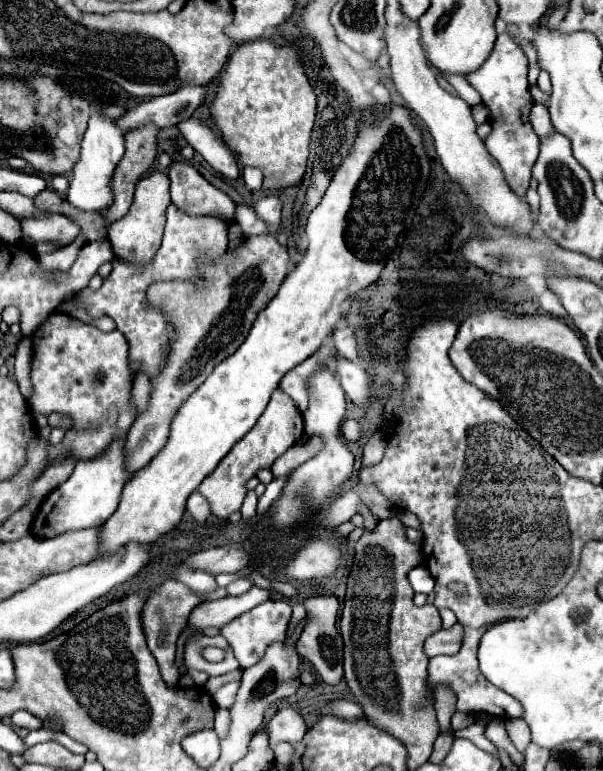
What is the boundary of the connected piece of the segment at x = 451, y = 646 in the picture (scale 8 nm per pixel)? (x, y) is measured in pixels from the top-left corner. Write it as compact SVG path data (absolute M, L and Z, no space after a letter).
M460 623L452 625L450 629L438 629L434 635L430 635L426 639L424 651L428 657L436 657L436 655L454 655L464 639L464 627Z

